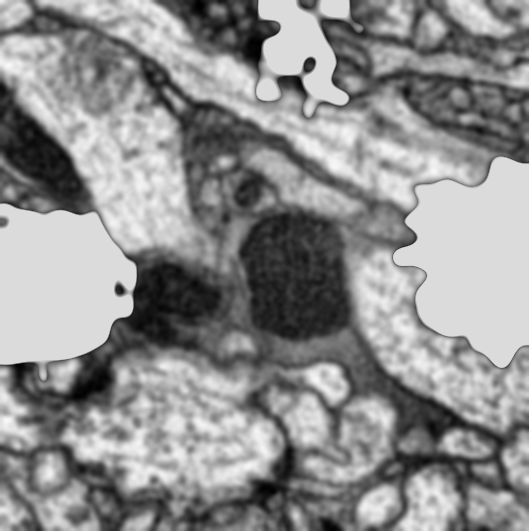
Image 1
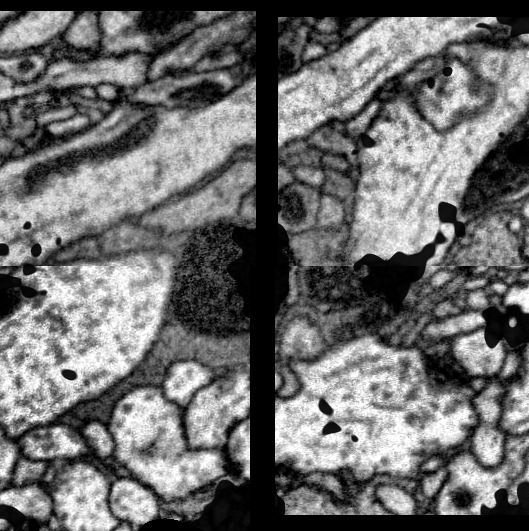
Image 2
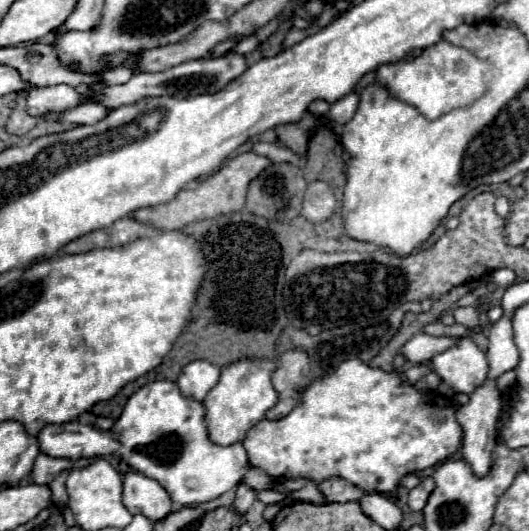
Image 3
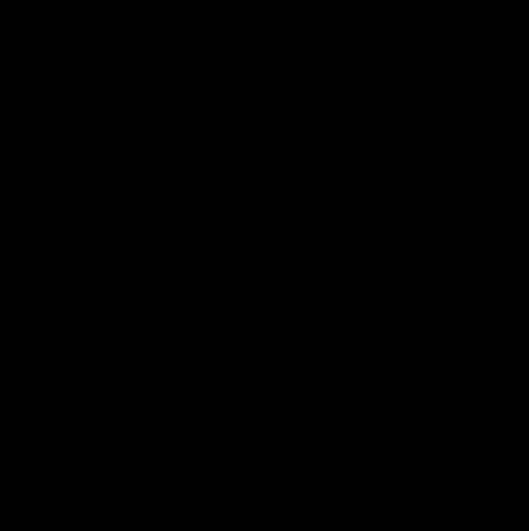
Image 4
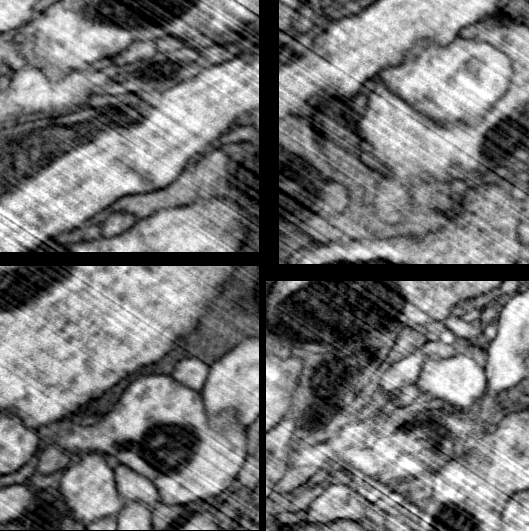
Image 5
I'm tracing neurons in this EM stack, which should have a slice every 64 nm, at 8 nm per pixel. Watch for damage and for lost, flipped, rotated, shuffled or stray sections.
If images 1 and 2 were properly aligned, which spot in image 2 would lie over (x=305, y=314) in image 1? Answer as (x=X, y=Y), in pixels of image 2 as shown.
(x=208, y=314)

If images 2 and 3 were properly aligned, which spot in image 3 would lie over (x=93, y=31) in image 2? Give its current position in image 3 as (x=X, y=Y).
(x=102, y=21)

